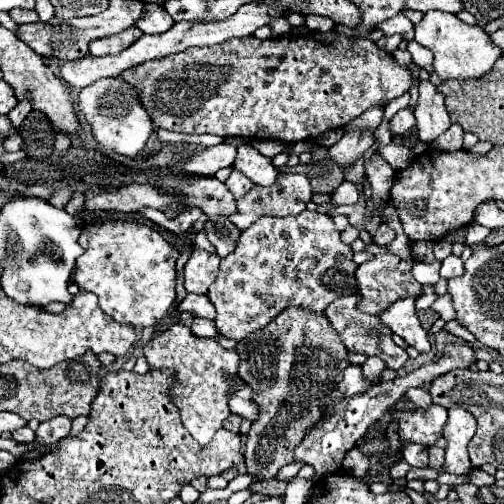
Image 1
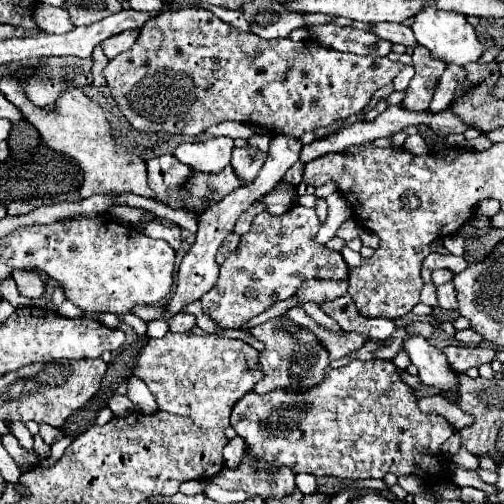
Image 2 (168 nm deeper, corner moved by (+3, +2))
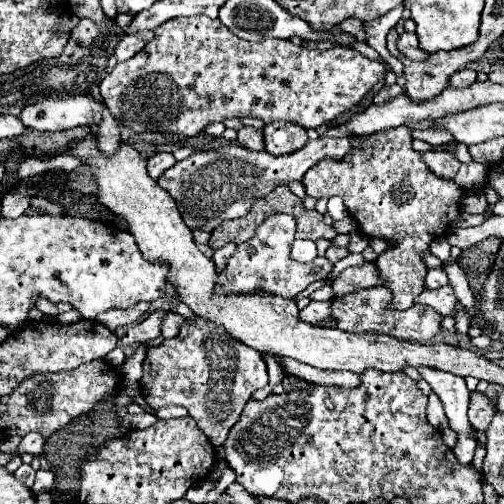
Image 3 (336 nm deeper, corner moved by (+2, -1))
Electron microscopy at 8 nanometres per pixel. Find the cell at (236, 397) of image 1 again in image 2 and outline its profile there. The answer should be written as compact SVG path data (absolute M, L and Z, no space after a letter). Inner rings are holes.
M371 359L371 361L351 361L349 365L345 367L339 367L339 369L333 369L325 379L323 383L319 383L317 387L311 387L307 391L285 391L285 389L275 389L267 395L257 395L257 393L249 393L249 395L243 395L243 399L237 401L237 407L233 407L233 415L231 415L231 427L235 429L235 433L239 437L243 437L245 441L245 447L247 451L251 451L255 455L255 435L271 435L271 443L269 443L269 449L271 449L271 463L277 465L277 467L289 467L293 473L311 473L315 477L323 477L323 475L333 475L333 477L339 477L339 479L383 479L387 473L395 473L395 475L413 475L413 477L419 477L421 481L427 481L425 485L431 485L431 483L437 483L437 485L447 485L447 483L453 483L451 481L451 473L447 467L439 467L441 465L441 445L453 435L453 429L449 427L449 423L437 415L437 413L423 413L417 405L417 397L413 393L413 389L401 379L399 375L399 369L391 363L391 361L385 361L385 359Z

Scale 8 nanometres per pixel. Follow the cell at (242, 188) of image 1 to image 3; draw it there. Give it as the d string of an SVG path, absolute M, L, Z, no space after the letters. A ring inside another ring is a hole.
M248 126L238 130L238 146L248 148L248 150L264 150L266 148L264 140L262 140L262 134L254 128L248 128Z

